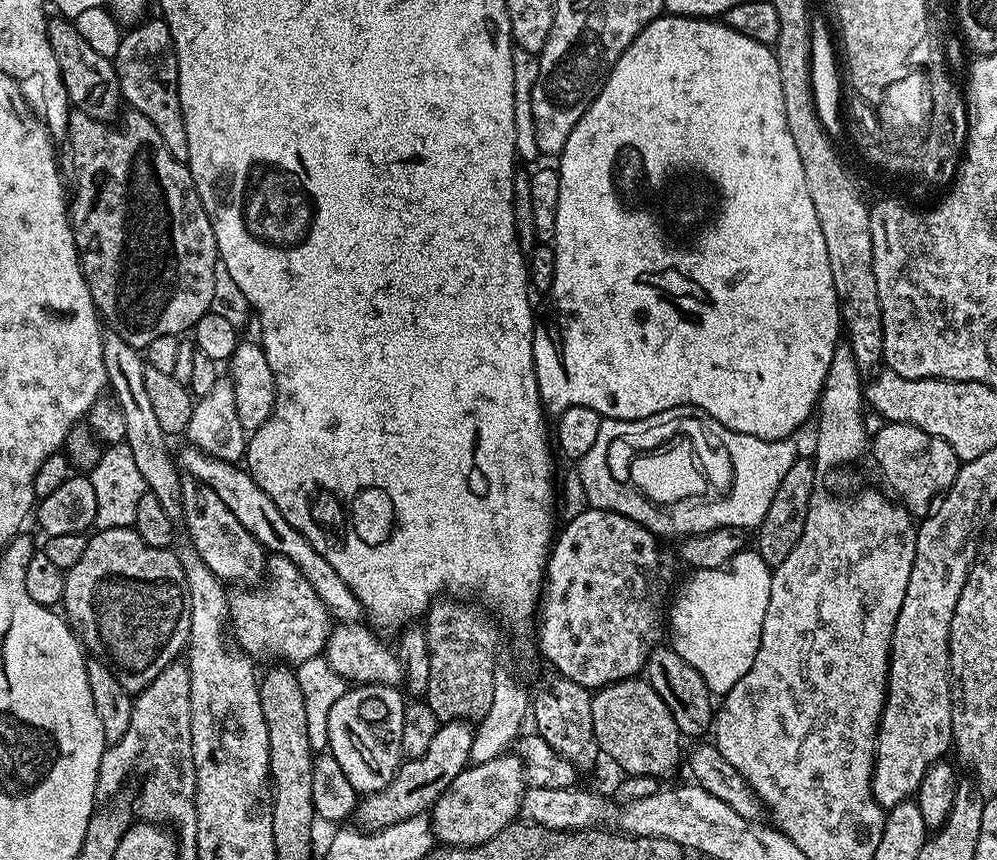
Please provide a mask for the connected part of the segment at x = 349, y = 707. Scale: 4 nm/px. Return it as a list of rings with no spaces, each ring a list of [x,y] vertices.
[[[362,684],[348,689],[349,692],[341,691],[330,706],[326,725],[327,747],[332,756],[338,758],[338,766],[342,766],[357,794],[377,792],[396,777],[396,756],[402,738],[406,700],[395,687],[382,684]]]

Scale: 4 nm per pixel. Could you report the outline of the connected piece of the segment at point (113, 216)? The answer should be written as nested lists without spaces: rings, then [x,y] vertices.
[[[75,110],[69,111],[67,140],[68,164],[72,167],[72,184],[70,180],[72,234],[76,250],[80,253],[80,269],[86,280],[86,286],[90,290],[94,306],[101,321],[106,325],[107,331],[118,334],[118,338],[122,338],[122,342],[141,350],[147,349],[148,344],[154,342],[154,338],[179,337],[181,334],[191,333],[198,318],[202,318],[206,313],[212,311],[214,266],[218,262],[218,253],[214,238],[214,226],[210,226],[210,218],[202,206],[202,198],[194,186],[187,163],[174,158],[174,154],[170,154],[170,150],[166,150],[166,142],[162,142],[162,134],[158,134],[158,130],[154,130],[150,118],[131,110],[125,111],[115,122],[95,120],[90,118],[90,114],[82,114]]]

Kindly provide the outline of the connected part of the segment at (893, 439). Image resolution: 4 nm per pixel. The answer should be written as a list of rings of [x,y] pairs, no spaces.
[[[884,422],[881,425],[871,437],[870,456],[872,452],[872,460],[884,479],[883,487],[913,517],[923,518],[928,515],[937,497],[947,492],[952,485],[962,462],[954,454],[954,450],[950,450],[950,446],[942,442],[942,438],[926,434],[926,430],[918,430],[918,426],[902,422]]]

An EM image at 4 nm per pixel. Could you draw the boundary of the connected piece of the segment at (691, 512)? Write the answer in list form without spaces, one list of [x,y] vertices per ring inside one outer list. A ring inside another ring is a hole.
[[[706,416],[706,422],[722,434],[724,444],[728,444],[728,452],[732,452],[732,460],[736,460],[736,492],[732,492],[732,496],[728,496],[724,504],[708,504],[708,508],[691,508],[687,502],[681,504],[674,502],[669,509],[657,510],[642,492],[635,492],[633,496],[602,496],[608,492],[616,492],[614,486],[610,488],[610,477],[614,475],[614,469],[608,465],[608,451],[611,450],[612,443],[622,439],[623,436],[632,438],[637,435],[636,426],[628,426],[628,420],[605,419],[600,421],[598,442],[594,442],[594,447],[578,462],[580,488],[584,491],[585,500],[593,508],[622,514],[638,522],[646,530],[654,533],[657,538],[697,536],[706,534],[710,530],[718,530],[722,526],[756,530],[766,518],[766,512],[770,510],[770,504],[778,491],[778,486],[781,485],[782,478],[786,477],[790,466],[793,466],[798,459],[795,439],[763,440],[754,438],[750,434],[738,434],[734,430],[724,428],[722,422],[709,416]]]

